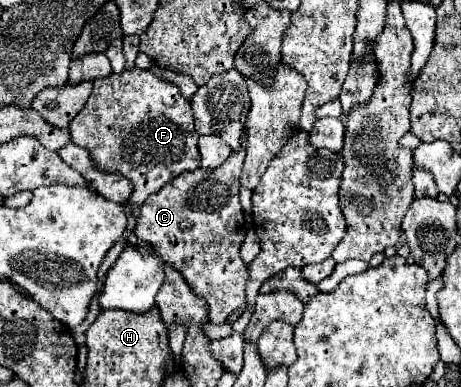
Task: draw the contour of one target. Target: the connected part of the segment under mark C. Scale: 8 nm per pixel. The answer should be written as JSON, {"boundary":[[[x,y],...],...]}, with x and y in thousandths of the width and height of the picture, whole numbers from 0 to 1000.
{"boundary":[[[531,349],[523,359],[523,385],[505,390],[479,432],[466,437],[423,437],[414,447],[393,447],[367,478],[358,478],[345,499],[332,499],[306,530],[306,550],[297,566],[293,607],[328,633],[336,654],[362,674],[393,716],[410,731],[414,752],[445,773],[453,804],[453,835],[488,835],[492,814],[505,809],[523,783],[531,783],[531,731],[540,721],[540,695],[518,664],[518,638],[531,618],[531,550],[518,525],[518,457],[531,411]]]}

